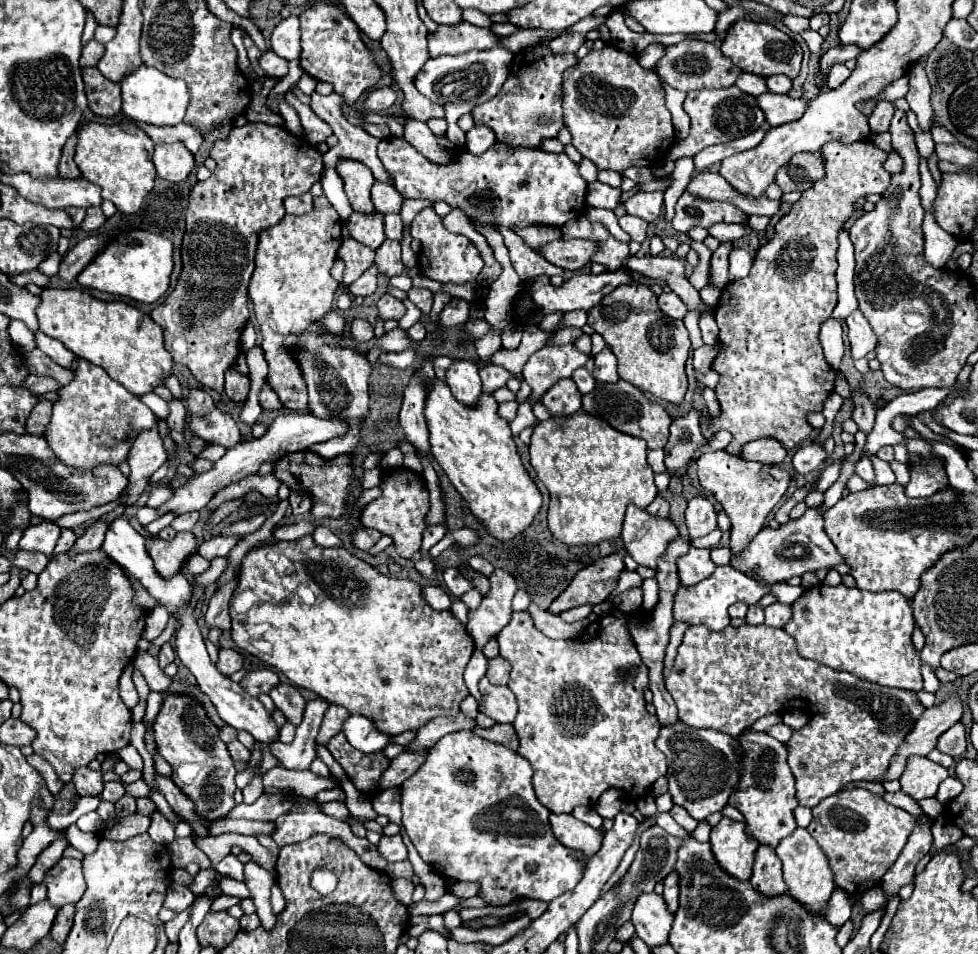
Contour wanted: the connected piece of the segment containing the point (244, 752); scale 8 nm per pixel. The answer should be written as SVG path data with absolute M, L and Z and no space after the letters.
M235 739L235 741L231 741L231 743L227 745L227 749L229 749L229 753L231 753L233 761L249 761L249 759L251 759L249 749L247 749L243 743L239 743L237 739Z

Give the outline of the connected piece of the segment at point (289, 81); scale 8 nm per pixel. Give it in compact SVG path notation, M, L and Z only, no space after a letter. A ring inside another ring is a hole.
M299 60L290 61L288 74L280 79L279 83L271 90L271 93L267 95L267 105L271 105L275 101L277 94L284 94L292 85L297 84L303 73L304 70L301 68Z

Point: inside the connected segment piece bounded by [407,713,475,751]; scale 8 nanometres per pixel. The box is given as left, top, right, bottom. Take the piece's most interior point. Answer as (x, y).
(427, 737)

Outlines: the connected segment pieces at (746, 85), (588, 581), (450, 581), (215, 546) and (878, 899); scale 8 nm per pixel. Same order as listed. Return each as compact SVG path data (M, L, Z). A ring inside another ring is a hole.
M741 73L739 79L735 81L735 85L737 85L743 93L749 93L749 95L753 95L753 97L769 91L765 79L759 77L759 75L751 75L751 73Z
M619 551L615 555L603 557L601 561L591 563L587 569L581 569L581 573L575 575L575 581L551 603L551 613L563 613L567 609L579 607L579 605L597 605L607 599L607 595L613 591L619 573L623 571L623 557L627 553Z
M455 567L443 571L443 581L445 581L449 593L455 595L455 597L461 597L463 593L467 593L467 591L473 589L471 581L467 581L467 579L459 573L459 569L455 569Z
M221 537L221 539L211 539L199 547L199 555L205 559L215 559L215 557L227 557L231 547L239 541L239 537Z
M877 885L877 887L873 887L873 889L869 889L869 891L865 891L865 893L863 893L861 905L863 905L863 909L865 909L867 913L871 913L871 911L875 911L875 909L883 907L883 905L885 905L883 901L885 901L883 889Z

